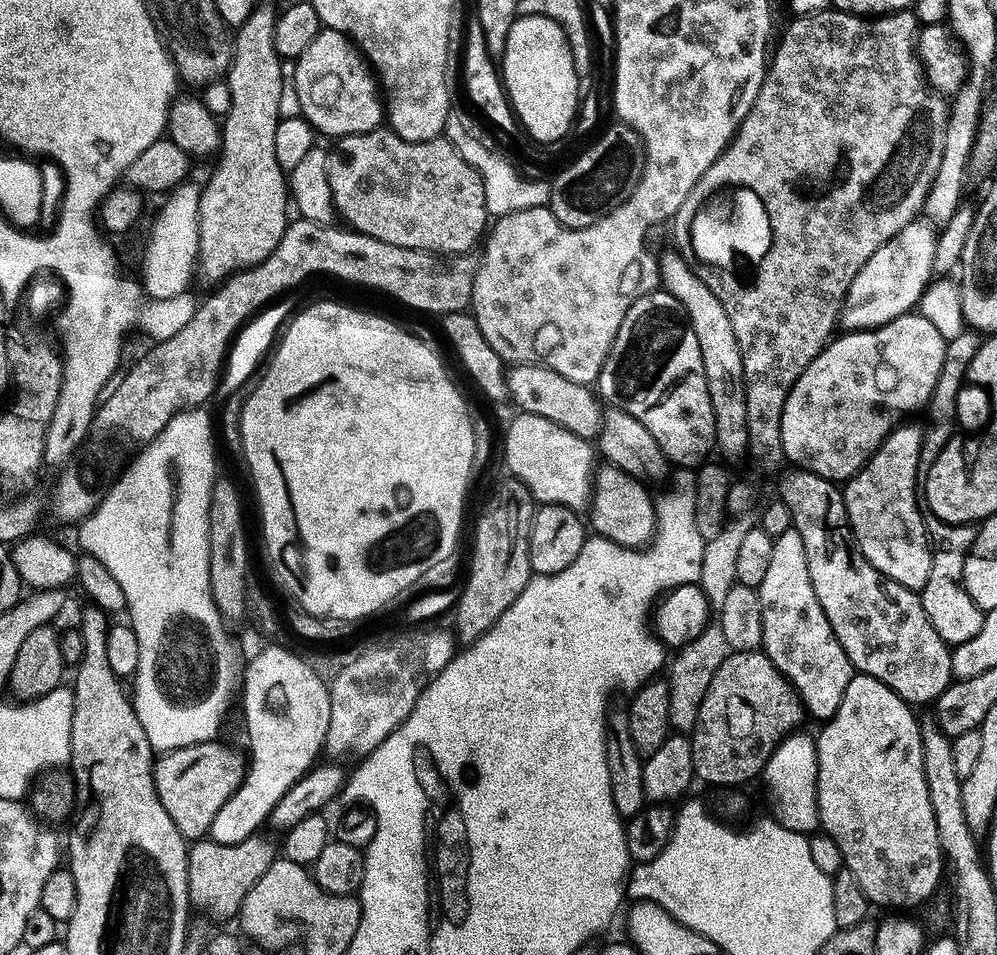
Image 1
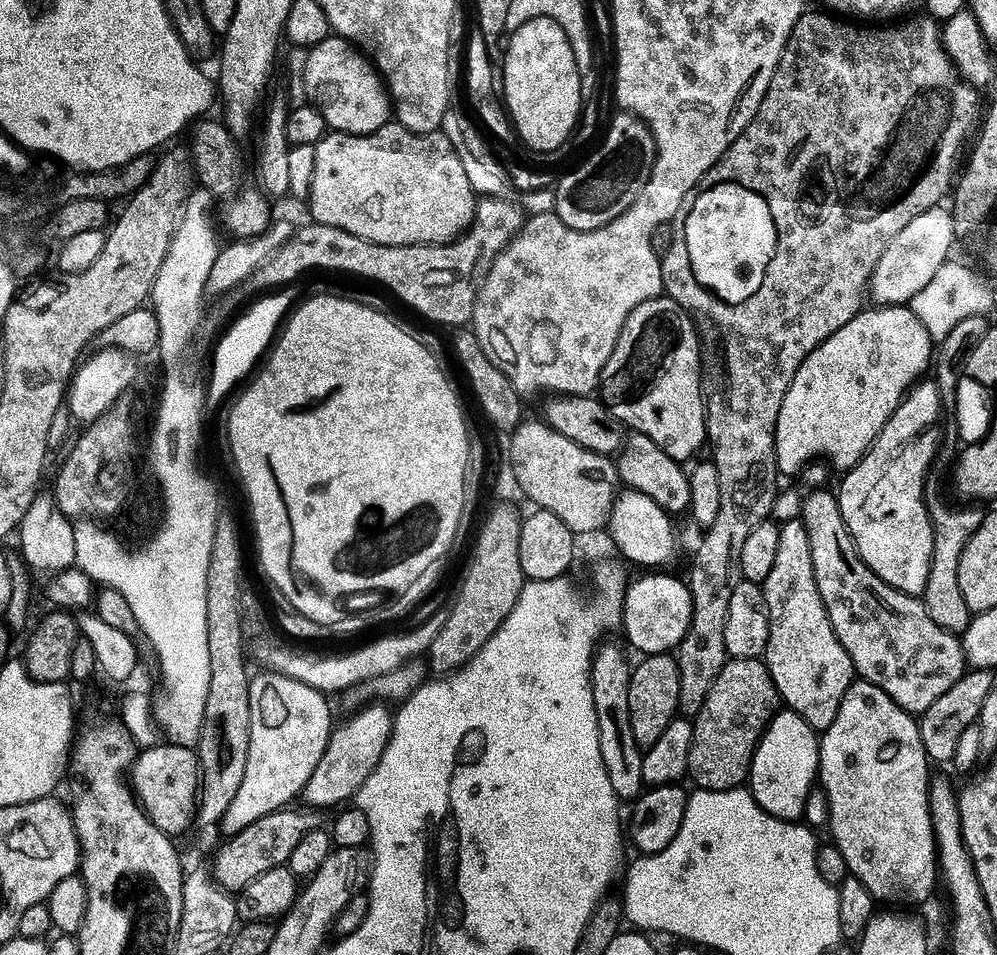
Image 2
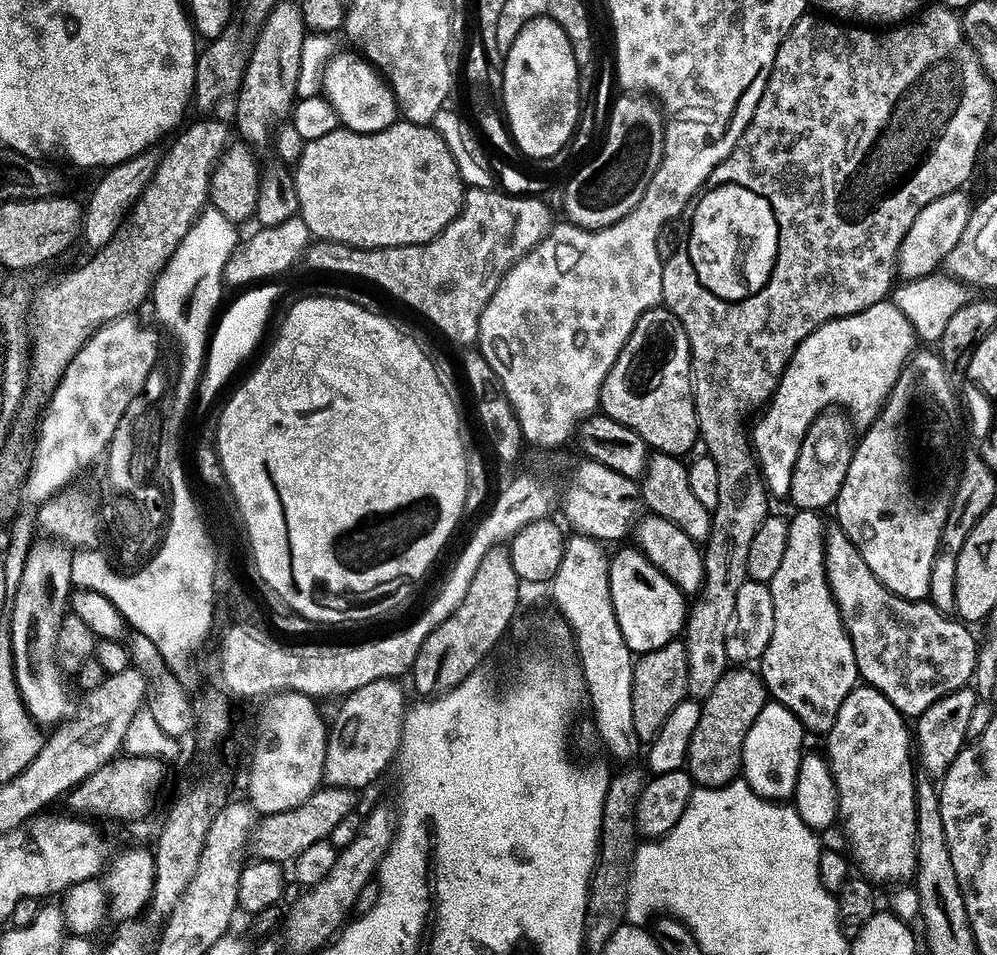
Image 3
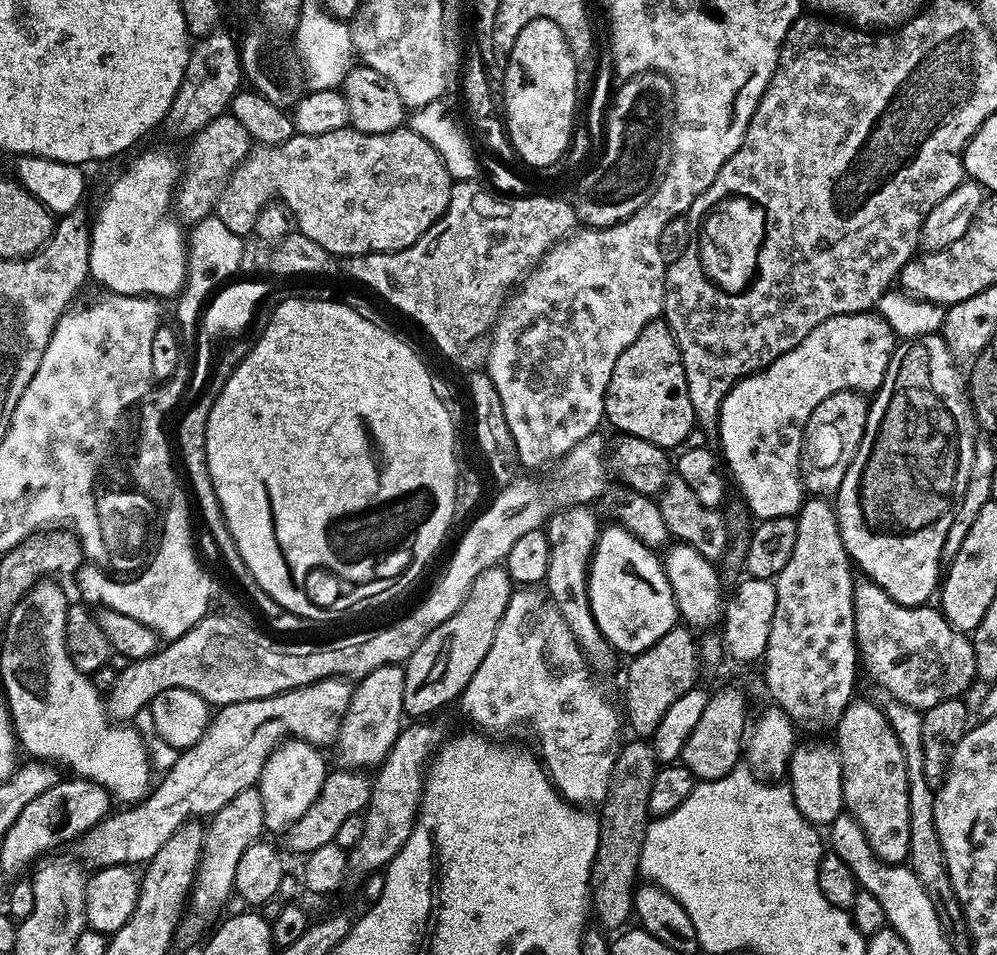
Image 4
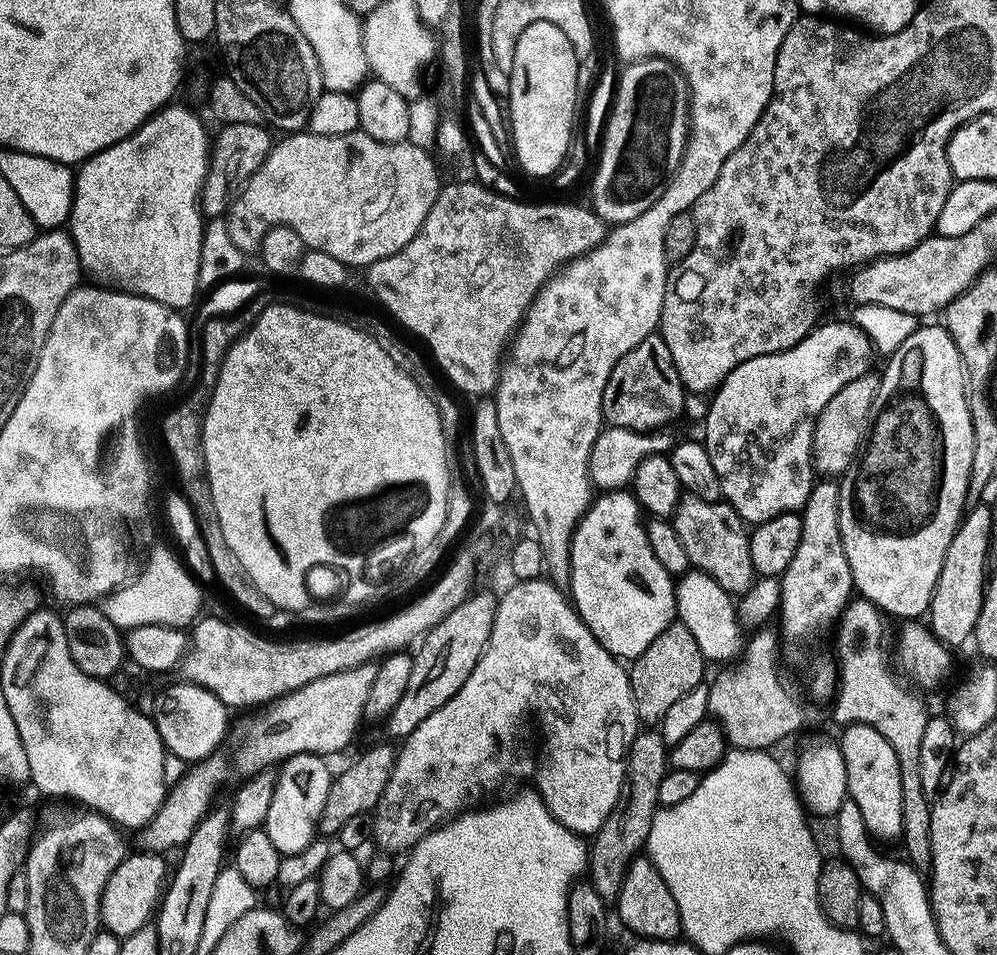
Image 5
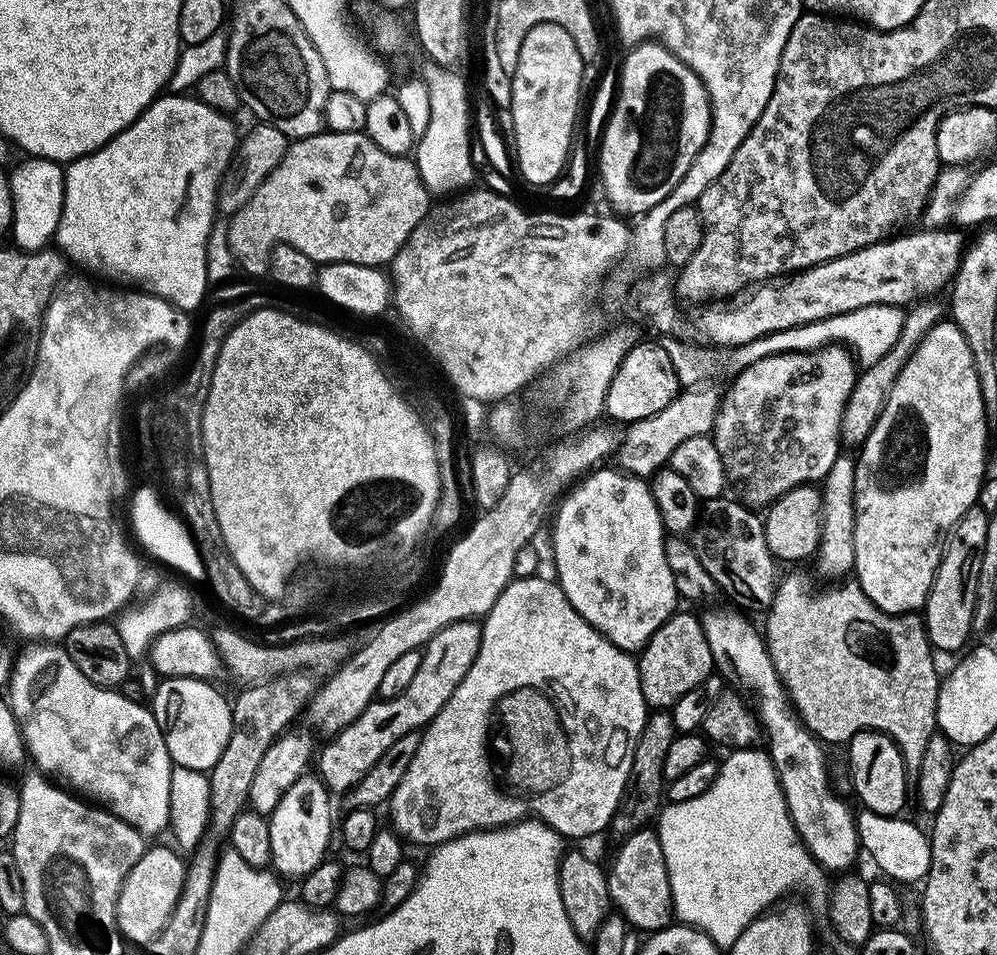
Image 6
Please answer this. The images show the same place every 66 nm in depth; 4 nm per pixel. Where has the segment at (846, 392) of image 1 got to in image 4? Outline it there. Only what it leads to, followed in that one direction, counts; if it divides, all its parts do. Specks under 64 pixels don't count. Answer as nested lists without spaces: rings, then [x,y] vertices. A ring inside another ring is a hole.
[[[875,311],[859,312],[853,316],[839,316],[822,322],[794,350],[778,358],[763,372],[748,376],[734,386],[720,407],[718,437],[723,463],[731,479],[740,487],[743,503],[757,521],[795,517],[798,503],[792,495],[798,488],[798,449],[810,422],[811,415],[831,395],[839,392],[869,394],[884,384],[888,367],[893,367],[897,355],[898,337]]]

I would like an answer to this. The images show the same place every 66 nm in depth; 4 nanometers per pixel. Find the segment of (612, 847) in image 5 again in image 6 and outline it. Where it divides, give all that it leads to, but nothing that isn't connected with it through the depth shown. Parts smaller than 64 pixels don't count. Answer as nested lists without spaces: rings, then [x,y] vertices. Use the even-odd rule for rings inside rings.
[[[656,710],[649,715],[646,726],[642,730],[642,738],[638,738],[636,749],[632,752],[628,788],[624,792],[624,801],[616,811],[616,817],[612,819],[611,835],[614,834],[617,838],[633,836],[636,832],[649,827],[660,816],[662,805],[666,800],[664,778],[666,754],[670,754],[670,746],[674,746],[677,735],[671,711]]]

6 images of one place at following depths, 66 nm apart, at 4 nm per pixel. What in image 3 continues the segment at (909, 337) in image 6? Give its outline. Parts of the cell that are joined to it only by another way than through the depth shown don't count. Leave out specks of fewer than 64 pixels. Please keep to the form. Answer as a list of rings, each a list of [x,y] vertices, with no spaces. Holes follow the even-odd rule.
[[[829,410],[819,417],[808,428],[807,436],[803,440],[802,450],[799,451],[798,462],[791,474],[791,494],[788,497],[789,503],[793,503],[797,511],[822,512],[824,508],[833,507],[837,498],[840,497],[842,488],[849,474],[852,458],[854,455],[854,443],[852,444],[851,421],[838,410]]]

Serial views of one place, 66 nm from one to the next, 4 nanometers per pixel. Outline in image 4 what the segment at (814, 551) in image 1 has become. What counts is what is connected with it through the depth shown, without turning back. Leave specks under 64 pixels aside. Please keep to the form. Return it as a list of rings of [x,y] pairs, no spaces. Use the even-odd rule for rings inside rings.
[[[869,580],[861,581],[855,592],[855,616],[857,645],[861,661],[869,676],[886,692],[895,703],[925,712],[938,706],[943,700],[957,699],[968,691],[980,661],[976,657],[973,641],[949,625],[937,607],[924,605],[918,608],[902,606]]]

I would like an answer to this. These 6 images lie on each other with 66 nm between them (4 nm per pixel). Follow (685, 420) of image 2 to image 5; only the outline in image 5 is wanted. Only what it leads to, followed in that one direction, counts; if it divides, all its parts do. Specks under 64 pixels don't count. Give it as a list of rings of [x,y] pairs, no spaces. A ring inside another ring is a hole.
[[[657,334],[646,338],[626,358],[618,362],[614,374],[604,391],[604,419],[613,428],[641,433],[654,433],[667,429],[684,412],[686,389],[680,381],[670,346]]]

